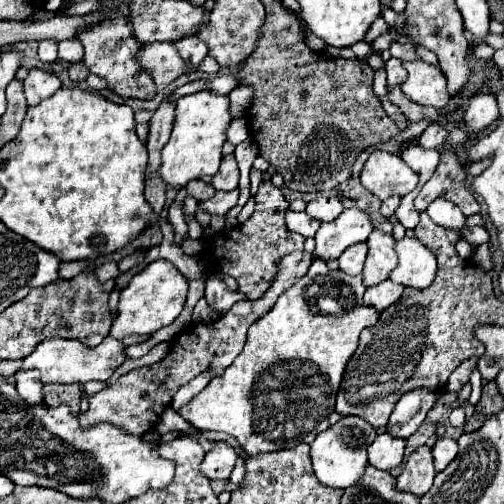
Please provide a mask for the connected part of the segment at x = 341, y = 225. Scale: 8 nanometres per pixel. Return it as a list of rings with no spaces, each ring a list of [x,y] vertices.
[[[356,207],[344,209],[338,219],[332,223],[322,223],[322,227],[316,233],[316,249],[314,257],[328,261],[328,259],[338,259],[340,253],[358,243],[366,241],[368,235],[372,233],[372,223],[368,215]]]

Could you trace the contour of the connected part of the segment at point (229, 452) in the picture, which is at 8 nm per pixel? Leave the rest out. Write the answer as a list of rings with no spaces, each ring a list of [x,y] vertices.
[[[218,441],[214,445],[212,451],[206,453],[204,461],[202,461],[202,473],[208,479],[218,479],[218,481],[226,481],[236,465],[236,451],[226,443],[226,441]]]

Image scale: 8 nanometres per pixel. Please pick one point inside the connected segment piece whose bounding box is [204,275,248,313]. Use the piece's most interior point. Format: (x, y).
(217, 295)

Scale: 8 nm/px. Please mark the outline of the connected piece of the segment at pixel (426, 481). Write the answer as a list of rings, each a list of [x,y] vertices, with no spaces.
[[[427,445],[418,447],[404,465],[402,475],[398,477],[398,491],[414,493],[416,497],[422,497],[430,487],[436,477],[431,448]]]

